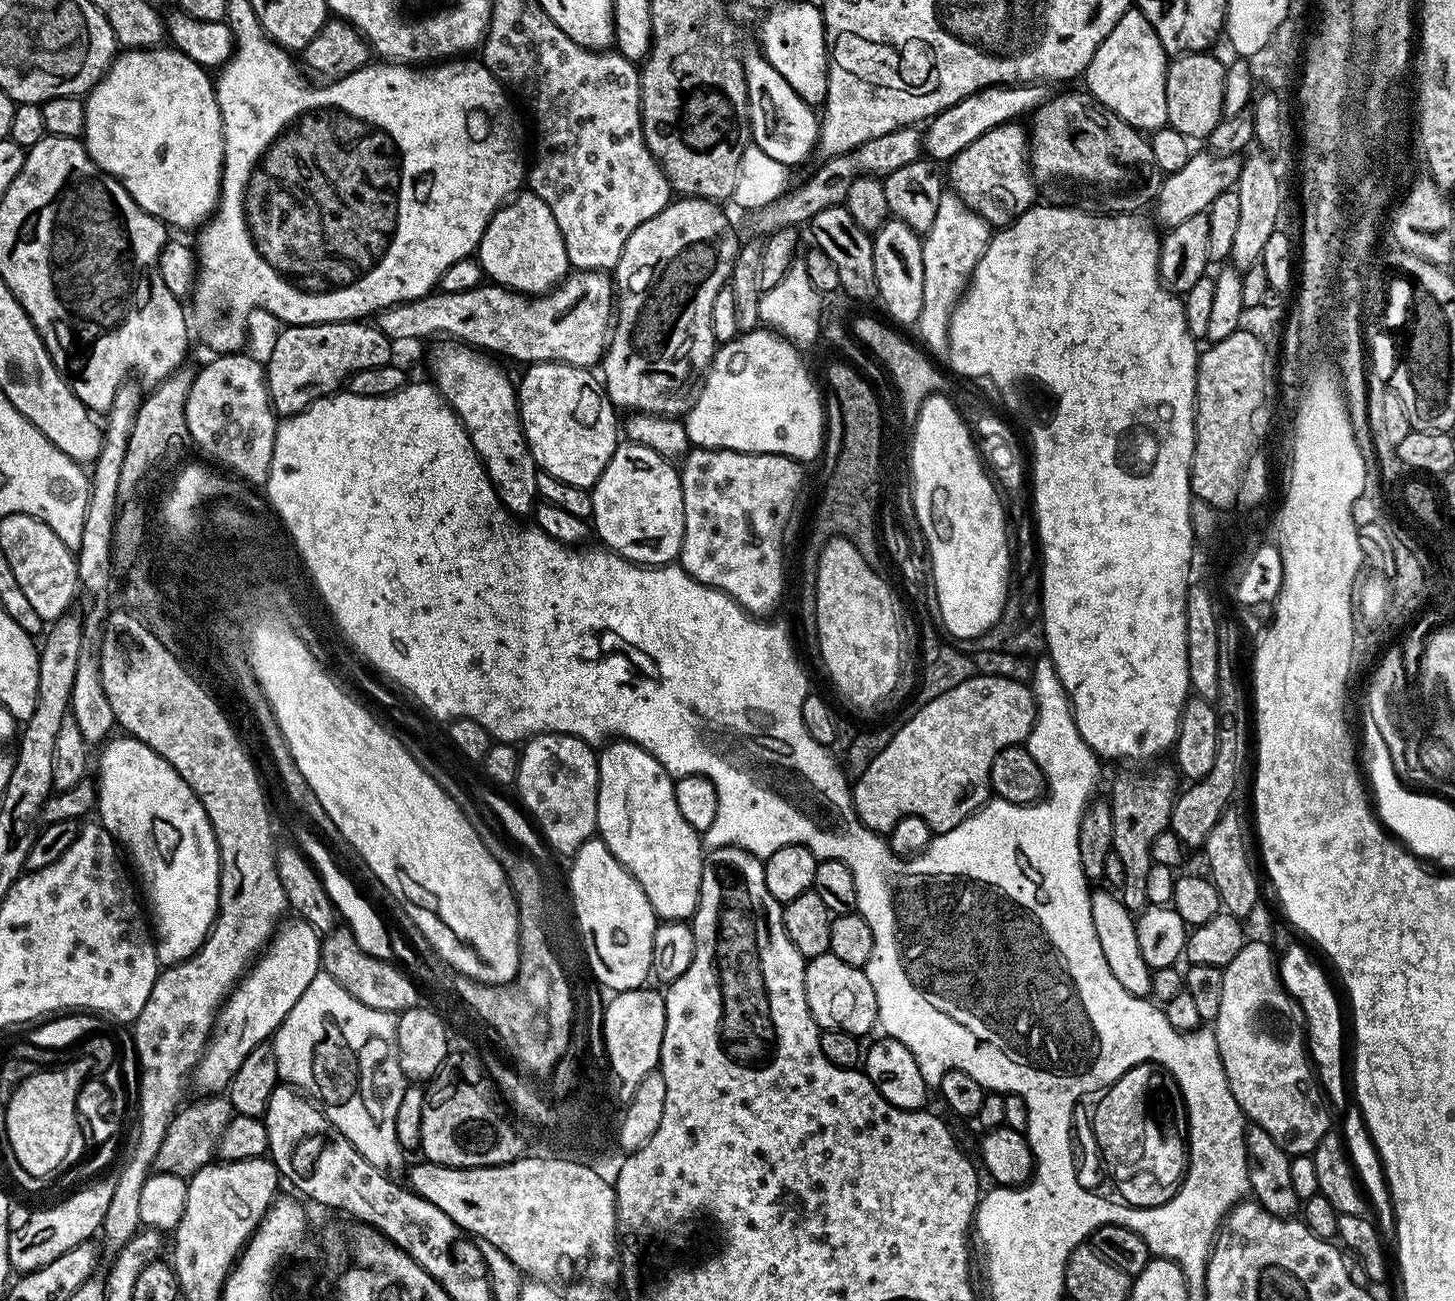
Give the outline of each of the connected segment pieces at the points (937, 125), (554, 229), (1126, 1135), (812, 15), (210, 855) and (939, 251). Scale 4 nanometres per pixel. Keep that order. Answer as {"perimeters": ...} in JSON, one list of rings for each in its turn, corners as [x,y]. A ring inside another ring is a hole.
{"perimeters":[[[[1017,84],[1015,86],[997,86],[983,88],[944,112],[933,116],[922,136],[922,148],[931,159],[937,162],[948,162],[960,151],[970,146],[976,138],[982,137],[988,130],[993,130],[1008,121],[1019,121],[1036,111],[1046,99],[1043,87],[1036,84]],[[1025,115],[1025,116],[1024,116]],[[1024,116],[1024,117],[1020,117]],[[944,160],[944,161],[943,161]]],[[[531,190],[513,195],[486,226],[478,249],[480,269],[493,284],[525,294],[543,294],[555,288],[570,271],[562,230],[550,214],[550,206]]],[[[1149,1061],[1144,1067],[1130,1072],[1100,1106],[1096,1130],[1100,1142],[1106,1142],[1109,1164],[1116,1168],[1117,1177],[1113,1183],[1122,1188],[1127,1203],[1132,1207],[1149,1207],[1164,1203],[1173,1196],[1187,1165],[1187,1108],[1180,1085],[1164,1068]]],[[[788,4],[769,11],[760,24],[762,55],[808,104],[823,105],[828,93],[828,44],[824,41],[824,14],[812,4]]],[[[120,734],[120,737],[117,738],[117,740],[114,740],[115,738],[109,739],[107,743],[103,745],[99,749],[100,752],[100,780],[98,779],[98,791],[96,794],[96,808],[98,809],[98,813],[100,812],[100,816],[98,816],[99,823],[104,825],[104,829],[111,834],[112,839],[117,841],[119,844],[119,847],[123,849],[123,851],[126,853],[128,851],[128,856],[130,859],[132,859],[131,867],[134,869],[136,867],[135,875],[138,877],[140,875],[140,880],[142,883],[144,883],[144,892],[146,895],[148,895],[148,900],[150,903],[152,903],[152,912],[150,908],[150,920],[151,923],[154,925],[154,943],[156,945],[156,959],[159,961],[161,965],[164,966],[171,966],[174,964],[181,964],[183,960],[186,958],[190,958],[193,956],[196,951],[200,947],[204,945],[204,939],[208,936],[208,932],[212,929],[212,925],[216,922],[216,913],[220,910],[220,847],[218,846],[218,842],[216,841],[216,832],[212,828],[212,820],[208,817],[206,814],[206,810],[202,806],[202,802],[197,798],[197,796],[194,794],[194,790],[186,783],[185,780],[183,780],[182,777],[174,770],[174,766],[170,766],[170,762],[166,762],[164,759],[162,759],[157,752],[154,750],[150,750],[150,746],[146,746],[141,740],[136,740],[133,738],[133,736],[127,735],[127,734]]],[[[946,190],[938,204],[937,217],[921,241],[923,309],[919,311],[916,327],[923,338],[921,341],[935,357],[940,356],[942,360],[948,357],[948,327],[951,324],[951,314],[967,289],[972,272],[988,248],[991,237],[992,228],[988,221],[973,211],[957,193]]]]}

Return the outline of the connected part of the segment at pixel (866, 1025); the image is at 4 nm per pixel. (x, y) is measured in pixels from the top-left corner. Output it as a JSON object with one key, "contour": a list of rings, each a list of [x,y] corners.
{"contour":[[[829,954],[807,961],[804,973],[806,1002],[810,1006],[810,1014],[821,1029],[842,1030],[851,1036],[864,1038],[872,1027],[877,1027],[874,986],[870,986],[863,968],[846,966],[846,962]]]}

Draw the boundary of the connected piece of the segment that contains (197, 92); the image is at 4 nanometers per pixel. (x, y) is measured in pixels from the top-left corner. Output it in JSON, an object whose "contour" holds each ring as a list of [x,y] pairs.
{"contour":[[[172,46],[121,51],[87,93],[84,109],[84,149],[106,176],[113,176],[120,182],[142,211],[149,212],[165,225],[193,230],[199,229],[211,217],[220,199],[226,135],[213,77],[201,64]]]}

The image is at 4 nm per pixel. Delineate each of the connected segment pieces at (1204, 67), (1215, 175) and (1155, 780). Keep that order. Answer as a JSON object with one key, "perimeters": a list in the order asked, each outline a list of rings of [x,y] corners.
{"perimeters":[[[[1211,51],[1185,52],[1169,63],[1166,74],[1166,114],[1168,124],[1175,132],[1181,132],[1189,141],[1207,138],[1224,116],[1224,70],[1225,61],[1212,56]]],[[[1212,150],[1205,151],[1196,152],[1193,156],[1191,153],[1182,167],[1168,172],[1163,177],[1154,209],[1156,208],[1156,216],[1164,223],[1165,229],[1178,226],[1178,222],[1186,222],[1186,218],[1194,218],[1194,214],[1207,212],[1214,198],[1229,191],[1239,178],[1242,163],[1239,155],[1217,155]]],[[[1171,767],[1156,768],[1153,772],[1128,772],[1112,784],[1110,803],[1113,814],[1112,852],[1122,858],[1124,883],[1119,885],[1118,897],[1133,914],[1143,913],[1149,907],[1146,892],[1147,874],[1153,866],[1154,838],[1169,827],[1172,818],[1172,802],[1178,795],[1178,776]]]]}

